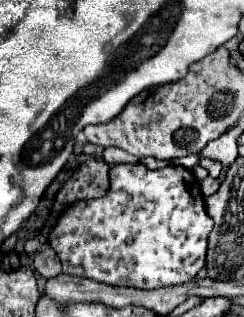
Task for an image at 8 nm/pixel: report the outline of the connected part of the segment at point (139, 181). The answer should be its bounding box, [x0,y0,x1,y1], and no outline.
[49,163,213,289]

